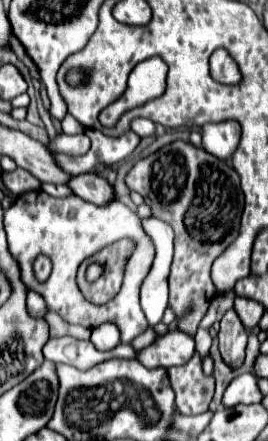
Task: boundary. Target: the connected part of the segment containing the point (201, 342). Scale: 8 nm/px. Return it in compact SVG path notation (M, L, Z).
M198 328L198 332L196 332L194 338L196 338L196 350L200 354L201 362L203 362L208 354L208 348L210 348L210 344L212 344L212 336L210 336L208 330Z

